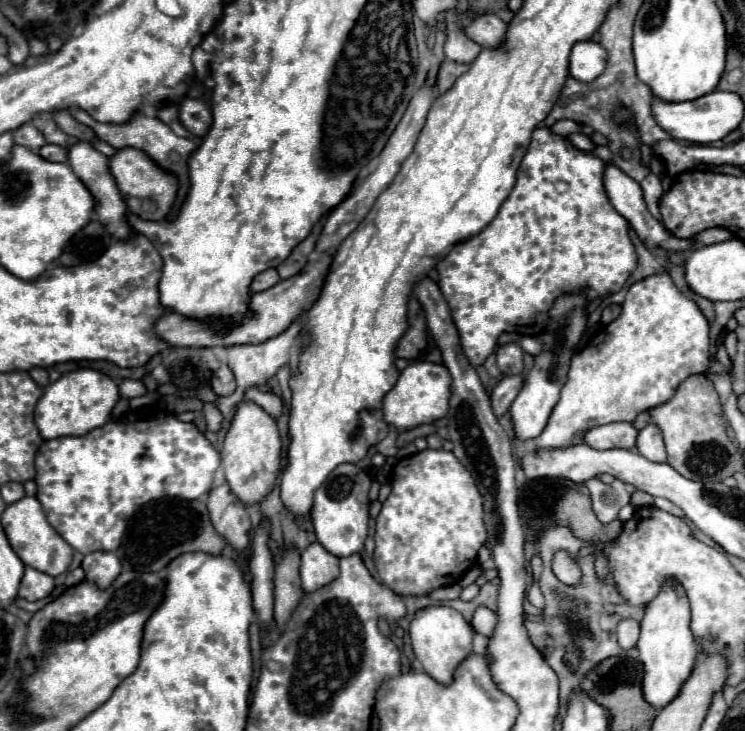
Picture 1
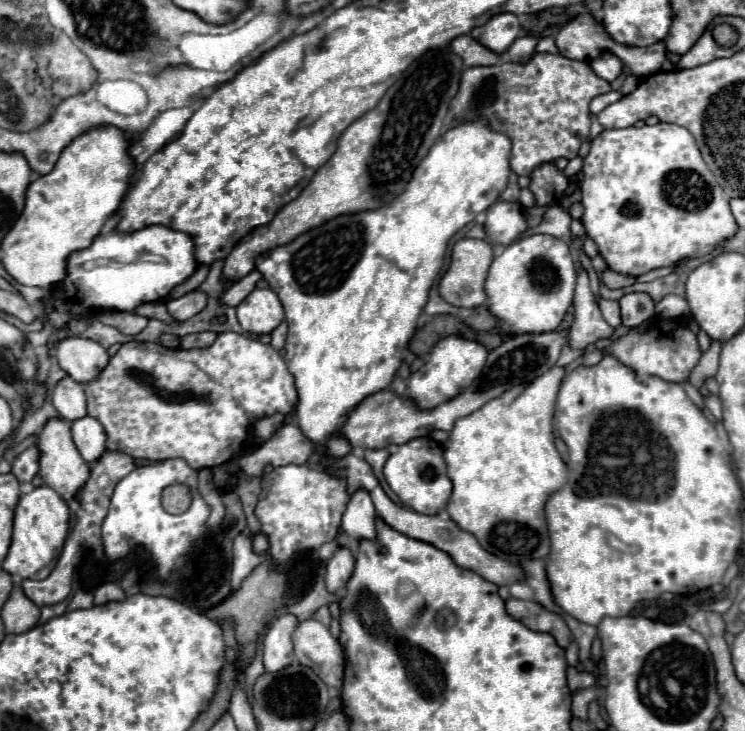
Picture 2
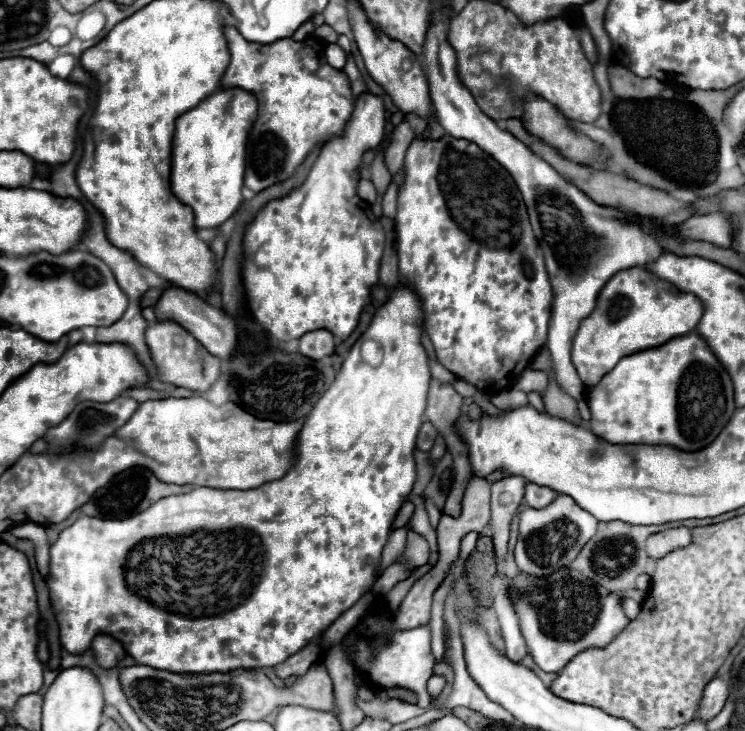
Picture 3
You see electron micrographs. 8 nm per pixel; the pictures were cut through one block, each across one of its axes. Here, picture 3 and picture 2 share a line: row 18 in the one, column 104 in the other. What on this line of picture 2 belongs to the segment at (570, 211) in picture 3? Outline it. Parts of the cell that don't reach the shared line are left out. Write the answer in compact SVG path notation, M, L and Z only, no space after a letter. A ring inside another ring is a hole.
M92 416L74 420L72 438L74 438L78 452L82 454L82 458L86 462L98 460L106 450L106 432L104 432L102 424Z

